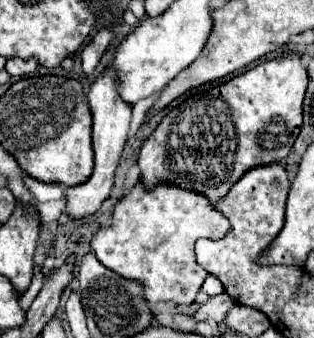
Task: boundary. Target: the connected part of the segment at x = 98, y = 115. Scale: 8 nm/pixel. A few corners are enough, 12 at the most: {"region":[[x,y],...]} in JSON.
{"region":[[110,69],[88,93],[94,171],[64,193],[66,215],[94,215],[110,197],[130,131],[130,105]]}

